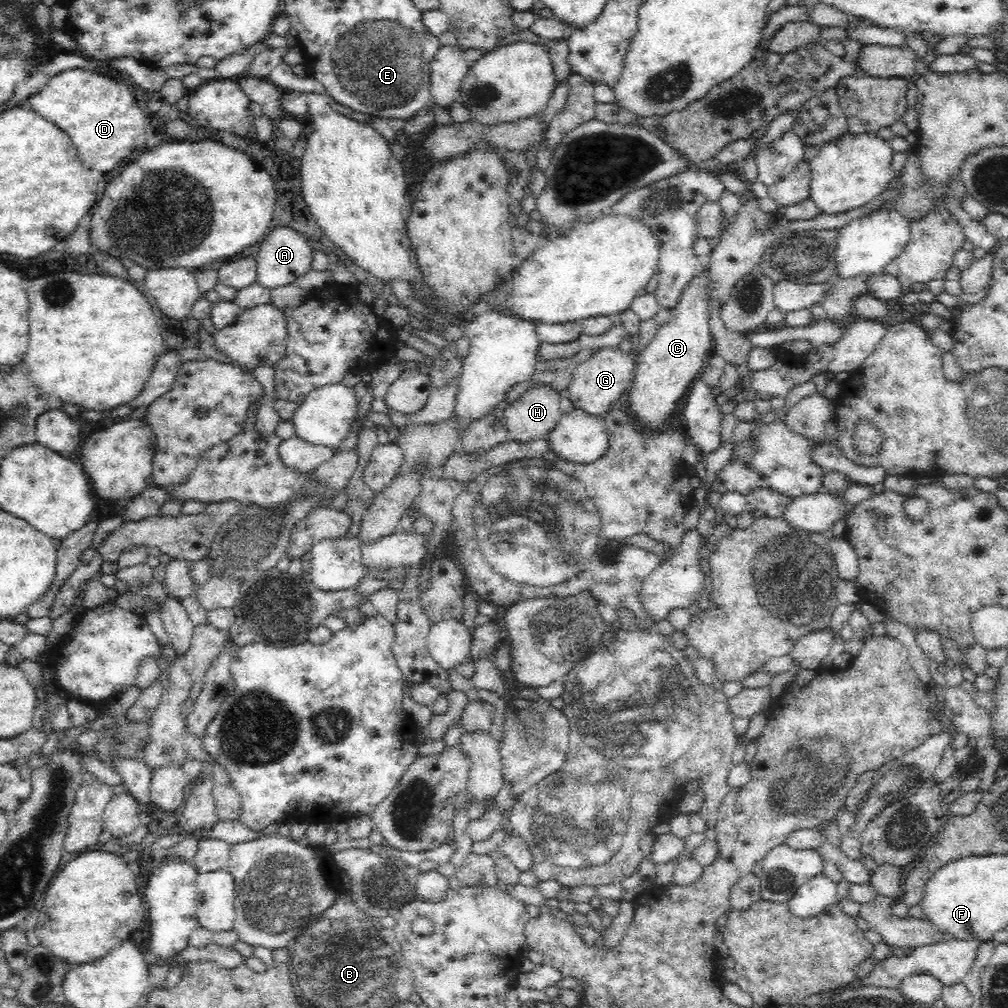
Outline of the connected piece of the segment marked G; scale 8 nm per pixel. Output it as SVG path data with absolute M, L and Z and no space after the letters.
M619 347L597 349L588 360L581 362L576 368L565 395L575 408L590 415L605 416L613 409L613 403L632 388L636 366L633 354L626 355Z

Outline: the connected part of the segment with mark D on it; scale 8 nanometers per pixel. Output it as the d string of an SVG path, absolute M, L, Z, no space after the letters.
M82 68L60 72L53 76L40 92L29 98L30 108L68 134L80 154L80 160L90 170L98 172L112 172L126 156L132 154L132 150L138 150L147 118L140 108L134 106L134 102L133 88L123 81Z

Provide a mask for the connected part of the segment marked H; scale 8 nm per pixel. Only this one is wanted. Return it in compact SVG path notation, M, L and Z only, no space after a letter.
M537 385L534 389L524 392L514 403L510 403L504 410L504 424L511 441L528 443L547 436L563 416L560 411L562 395L554 389L544 385Z

